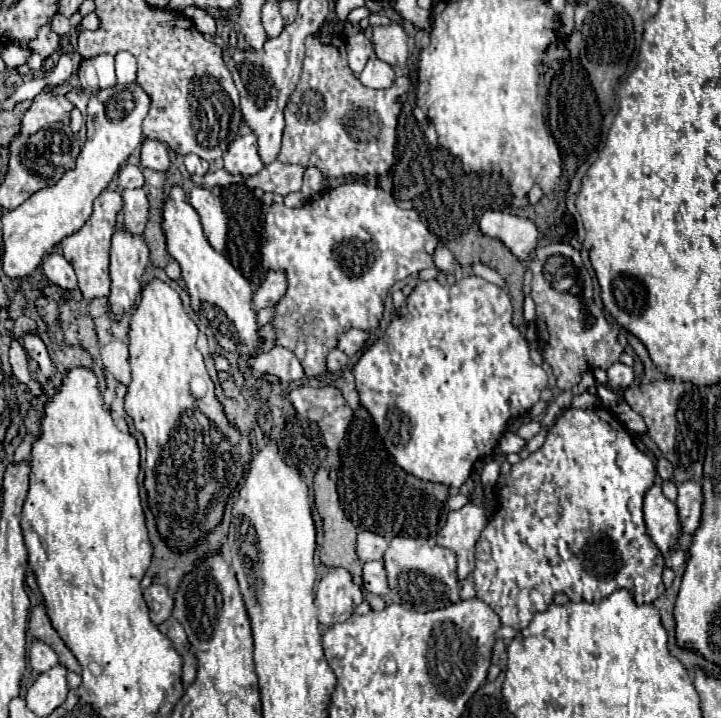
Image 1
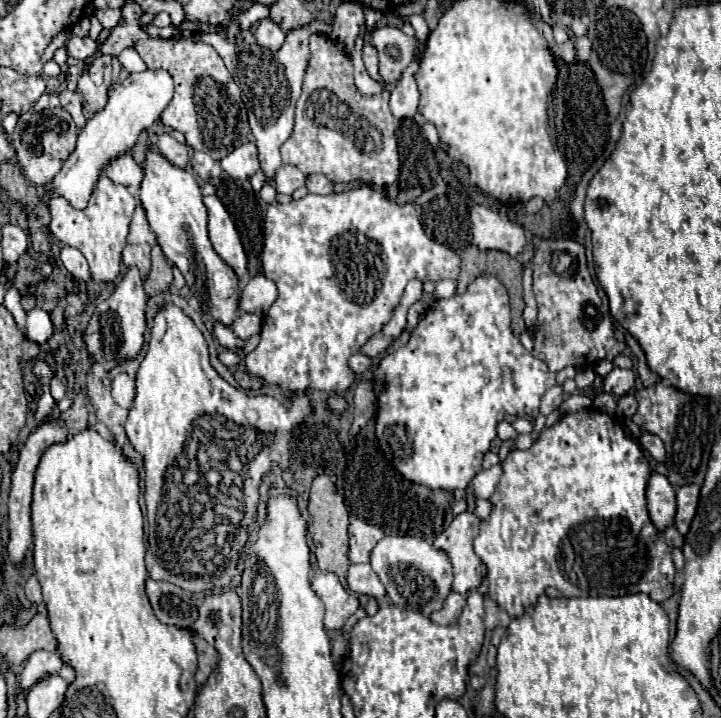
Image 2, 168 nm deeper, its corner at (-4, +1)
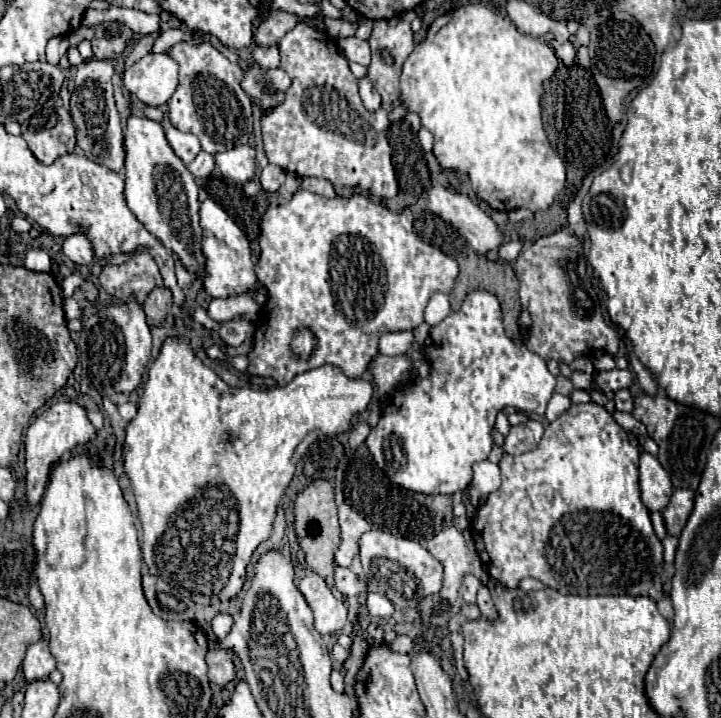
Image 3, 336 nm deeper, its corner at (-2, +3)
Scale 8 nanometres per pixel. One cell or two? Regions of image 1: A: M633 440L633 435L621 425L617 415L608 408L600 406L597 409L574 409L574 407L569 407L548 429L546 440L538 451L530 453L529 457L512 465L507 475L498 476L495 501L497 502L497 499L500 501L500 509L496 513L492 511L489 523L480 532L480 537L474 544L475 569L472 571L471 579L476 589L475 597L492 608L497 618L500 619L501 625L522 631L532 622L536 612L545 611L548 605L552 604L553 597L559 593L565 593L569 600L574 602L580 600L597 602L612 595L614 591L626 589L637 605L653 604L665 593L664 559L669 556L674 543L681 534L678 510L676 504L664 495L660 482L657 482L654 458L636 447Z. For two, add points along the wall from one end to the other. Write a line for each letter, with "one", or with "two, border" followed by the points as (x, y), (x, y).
A: two, border (657, 482), (645, 492), (642, 501), (642, 513), (647, 535), (665, 556)

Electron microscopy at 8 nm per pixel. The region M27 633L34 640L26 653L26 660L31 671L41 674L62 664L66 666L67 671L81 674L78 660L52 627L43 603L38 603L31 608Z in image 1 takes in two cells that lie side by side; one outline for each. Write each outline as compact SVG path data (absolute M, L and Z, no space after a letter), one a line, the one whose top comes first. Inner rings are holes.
M38 603L33 606L29 613L27 633L33 640L49 645L58 655L59 664L66 666L67 671L81 674L81 667L74 654L66 647L64 641L60 639L57 631L52 627L52 622L46 614L45 605Z
M34 640L27 648L26 660L31 671L45 673L48 669L59 665L58 655L49 645Z

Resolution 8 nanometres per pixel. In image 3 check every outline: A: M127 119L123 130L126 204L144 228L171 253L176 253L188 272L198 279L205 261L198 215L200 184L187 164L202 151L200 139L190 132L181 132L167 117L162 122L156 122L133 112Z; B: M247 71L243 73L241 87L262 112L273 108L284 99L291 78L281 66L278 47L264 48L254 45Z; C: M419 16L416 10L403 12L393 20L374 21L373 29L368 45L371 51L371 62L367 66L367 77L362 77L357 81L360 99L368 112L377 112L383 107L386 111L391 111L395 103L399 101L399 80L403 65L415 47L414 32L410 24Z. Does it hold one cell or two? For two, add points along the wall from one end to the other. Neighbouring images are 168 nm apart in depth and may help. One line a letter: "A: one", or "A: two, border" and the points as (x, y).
A: two, border (161, 122), (169, 146), (186, 165)
B: two, border (252, 62), (264, 70), (278, 69)
C: two, border (367, 77), (380, 97), (381, 106)

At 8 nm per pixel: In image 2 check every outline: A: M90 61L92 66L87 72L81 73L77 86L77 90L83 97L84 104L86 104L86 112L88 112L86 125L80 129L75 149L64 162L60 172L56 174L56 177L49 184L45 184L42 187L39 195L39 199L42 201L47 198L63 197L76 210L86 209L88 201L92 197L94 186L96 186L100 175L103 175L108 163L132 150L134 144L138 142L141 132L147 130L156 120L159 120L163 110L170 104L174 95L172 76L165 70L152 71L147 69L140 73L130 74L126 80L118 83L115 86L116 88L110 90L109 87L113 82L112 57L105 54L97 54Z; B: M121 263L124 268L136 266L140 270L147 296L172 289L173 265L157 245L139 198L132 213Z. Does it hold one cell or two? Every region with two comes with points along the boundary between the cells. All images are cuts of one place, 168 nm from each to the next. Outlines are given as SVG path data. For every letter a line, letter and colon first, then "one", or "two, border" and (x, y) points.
A: two, border (109, 89), (105, 103), (96, 111), (88, 113)
B: two, border (156, 245), (150, 249), (150, 265), (146, 277), (143, 279)

